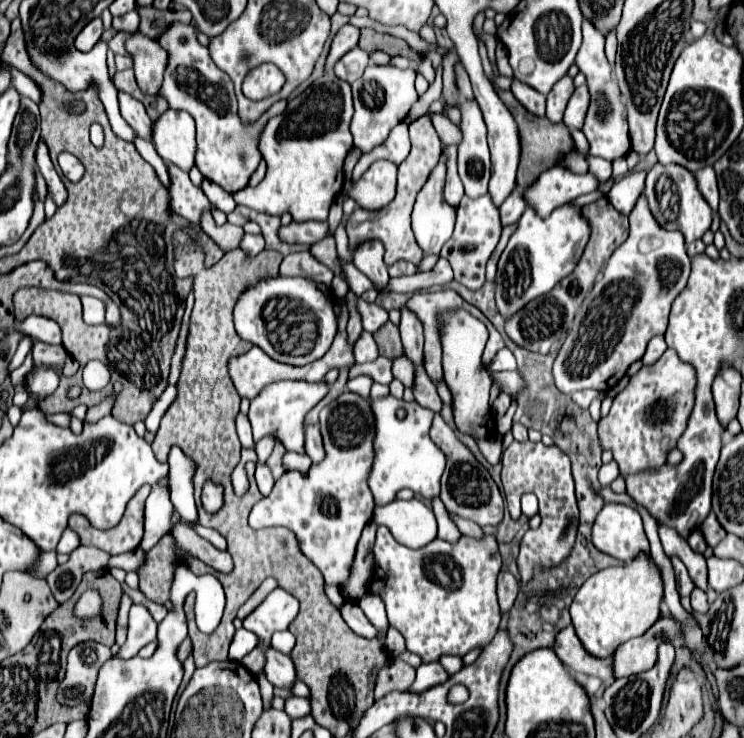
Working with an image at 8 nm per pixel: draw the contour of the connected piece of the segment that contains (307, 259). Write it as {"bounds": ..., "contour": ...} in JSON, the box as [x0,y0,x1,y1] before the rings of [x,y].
{"bounds":[281,251,333,287],"contour":[[[301,251],[301,253],[291,253],[283,259],[281,263],[281,275],[289,275],[289,277],[305,277],[305,279],[313,279],[317,283],[323,283],[327,287],[331,287],[331,279],[333,279],[333,271],[319,263],[309,251]]]}

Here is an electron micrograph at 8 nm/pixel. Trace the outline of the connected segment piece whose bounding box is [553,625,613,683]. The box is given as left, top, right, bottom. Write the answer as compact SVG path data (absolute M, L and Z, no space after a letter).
M565 627L555 635L553 651L565 663L565 667L575 673L577 677L599 677L605 683L613 681L613 669L611 669L611 657L607 659L597 659L585 653L585 649L579 645L581 641L577 639L573 627Z

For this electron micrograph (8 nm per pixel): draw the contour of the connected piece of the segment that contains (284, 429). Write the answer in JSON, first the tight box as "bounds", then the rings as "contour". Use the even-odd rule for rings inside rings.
{"bounds":[249,381,327,451],"contour":[[[277,381],[269,383],[249,407],[249,421],[253,427],[255,443],[265,435],[273,435],[277,443],[283,443],[289,451],[303,451],[303,421],[305,415],[327,395],[327,383],[305,383],[305,381]]]}

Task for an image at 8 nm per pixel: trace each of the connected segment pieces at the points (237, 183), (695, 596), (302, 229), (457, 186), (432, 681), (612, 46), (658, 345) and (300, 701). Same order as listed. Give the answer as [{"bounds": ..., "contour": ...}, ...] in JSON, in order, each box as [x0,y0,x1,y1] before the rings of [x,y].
[{"bounds":[157,23,287,193],"contour":[[[171,23],[169,29],[165,29],[157,43],[169,53],[165,79],[159,89],[159,97],[165,97],[169,103],[169,109],[183,109],[187,111],[195,123],[197,123],[197,169],[203,173],[205,179],[219,185],[227,193],[237,193],[239,189],[247,187],[249,177],[257,169],[261,161],[261,153],[257,153],[257,137],[269,121],[269,117],[281,113],[287,105],[287,101],[273,103],[257,121],[243,123],[237,113],[237,99],[233,93],[233,83],[229,81],[229,75],[221,71],[217,65],[213,65],[213,59],[197,41],[197,29],[189,23]]]},{"bounds":[691,589,709,613],"contour":[[[693,589],[693,593],[691,593],[691,607],[697,613],[707,613],[709,603],[707,603],[707,595],[701,589]]]},{"bounds":[279,221,327,245],"contour":[[[291,221],[287,227],[279,227],[279,239],[285,243],[301,243],[301,245],[313,245],[321,241],[327,235],[327,223],[321,221]]]},{"bounds":[445,147,463,207],"contour":[[[447,147],[445,153],[449,153],[449,173],[445,183],[445,201],[451,207],[459,207],[459,201],[463,197],[463,185],[457,175],[457,147]]]},{"bounds":[409,663,447,693],"contour":[[[423,663],[419,669],[417,669],[417,679],[413,683],[413,687],[409,687],[409,691],[415,691],[415,693],[421,693],[433,685],[439,685],[439,683],[445,683],[447,681],[447,673],[445,669],[441,667],[441,663]]]},{"bounds":[605,31,617,70],"contour":[[[611,31],[609,35],[607,35],[607,45],[605,45],[605,53],[607,53],[607,59],[614,70],[615,59],[617,52],[617,39],[615,39],[615,31]]]},{"bounds":[641,335,667,365],"contour":[[[663,335],[653,337],[653,339],[649,341],[649,345],[647,345],[647,351],[645,351],[643,359],[641,359],[643,365],[651,365],[651,363],[655,363],[655,361],[665,353],[665,349],[667,349],[667,345],[665,345]]]},{"bounds":[285,697,309,719],"contour":[[[287,697],[285,699],[285,713],[291,717],[291,719],[299,719],[299,717],[305,717],[309,715],[309,699],[307,697]]]}]

